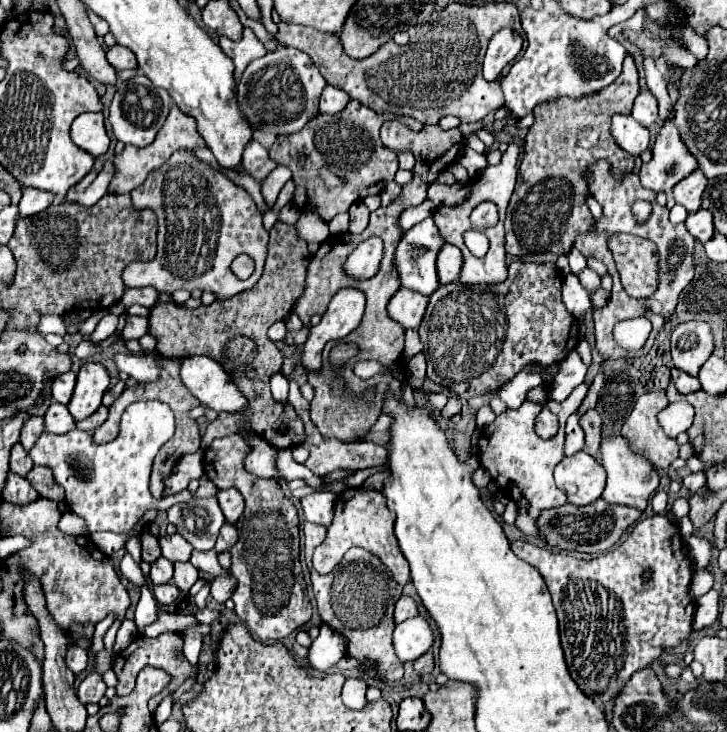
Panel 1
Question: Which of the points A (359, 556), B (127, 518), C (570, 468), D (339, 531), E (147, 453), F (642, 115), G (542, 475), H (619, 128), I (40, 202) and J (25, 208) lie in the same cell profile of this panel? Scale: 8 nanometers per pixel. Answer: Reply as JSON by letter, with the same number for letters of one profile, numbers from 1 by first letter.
{"A":1,"B":2,"C":3,"D":4,"E":2,"F":5,"G":6,"H":7,"I":8,"J":8}

